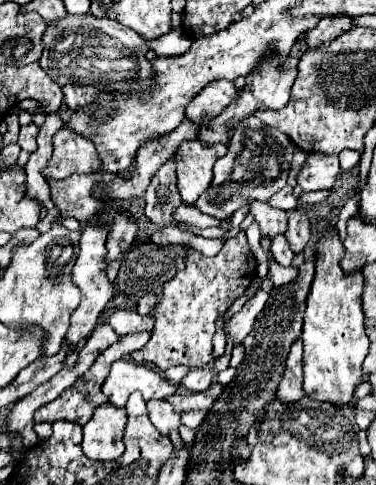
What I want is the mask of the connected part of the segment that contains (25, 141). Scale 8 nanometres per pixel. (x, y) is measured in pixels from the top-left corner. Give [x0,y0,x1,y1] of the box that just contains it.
[17,124,39,154]

